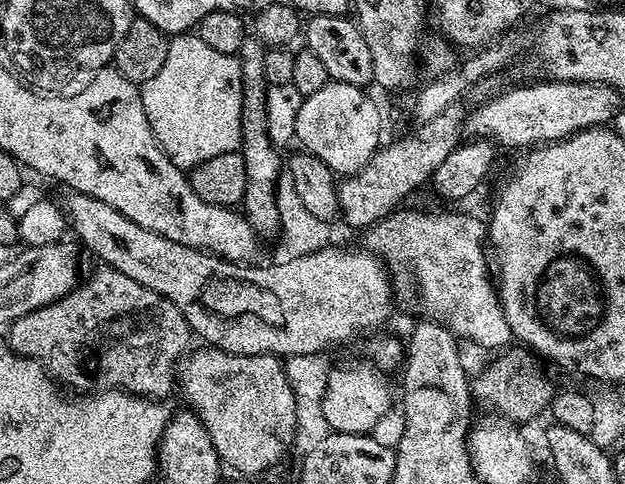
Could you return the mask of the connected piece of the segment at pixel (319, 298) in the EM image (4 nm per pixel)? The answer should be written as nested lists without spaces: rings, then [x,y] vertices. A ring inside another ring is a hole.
[[[80,191],[67,193],[67,196],[61,199],[61,206],[66,218],[69,220],[70,230],[71,227],[75,230],[76,237],[74,236],[74,238],[80,244],[83,242],[100,259],[98,261],[100,264],[125,273],[125,277],[133,277],[133,281],[137,281],[137,285],[145,285],[145,289],[157,293],[162,299],[167,299],[185,317],[192,332],[198,338],[200,335],[204,339],[204,344],[218,347],[220,351],[228,351],[231,355],[278,355],[280,357],[288,357],[295,354],[317,355],[326,352],[326,347],[331,347],[334,343],[347,343],[350,339],[357,338],[358,335],[364,334],[363,336],[366,336],[368,333],[382,328],[379,326],[391,315],[391,299],[393,300],[392,280],[389,278],[384,264],[376,256],[363,249],[360,249],[360,251],[350,251],[347,247],[339,248],[337,247],[338,245],[330,245],[317,252],[309,253],[307,256],[297,257],[296,260],[290,261],[289,264],[272,262],[269,267],[247,267],[251,265],[244,265],[239,261],[221,259],[218,255],[212,255],[197,247],[177,245],[177,241],[169,241],[169,237],[161,237],[157,233],[153,233],[149,229],[129,221],[129,217],[125,217],[125,213],[113,209],[113,205],[105,205],[105,201],[97,201],[93,197],[82,195]]]

